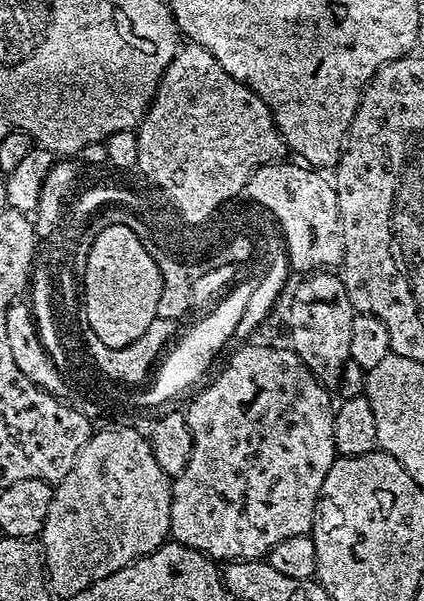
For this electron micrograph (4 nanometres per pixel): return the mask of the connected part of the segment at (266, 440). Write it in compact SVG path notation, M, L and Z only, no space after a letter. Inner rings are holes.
M246 345L246 350L241 350L229 362L229 367L190 404L187 409L188 426L192 438L190 456L186 468L180 475L172 479L173 499L171 500L171 524L169 533L172 541L190 546L202 554L208 554L214 560L261 560L266 557L269 549L279 540L287 540L291 536L309 534L313 529L313 517L317 511L317 501L323 488L323 480L327 480L327 472L331 472L331 464L338 458L337 445L335 444L335 428L333 416L334 403L329 403L330 391L321 385L305 365L299 355L292 349L276 350L273 346Z

